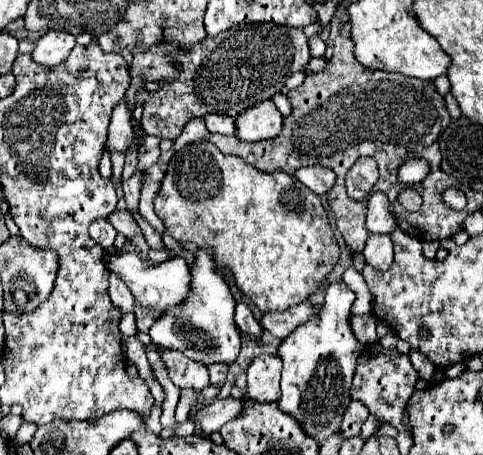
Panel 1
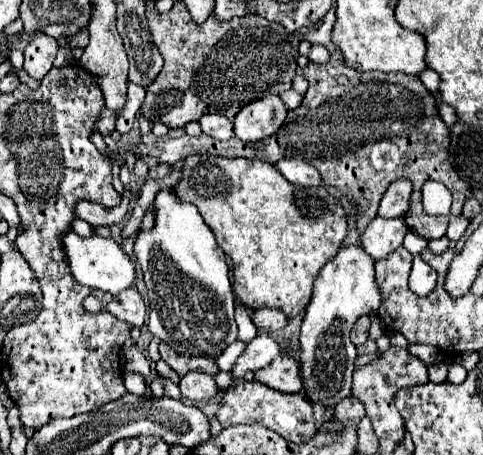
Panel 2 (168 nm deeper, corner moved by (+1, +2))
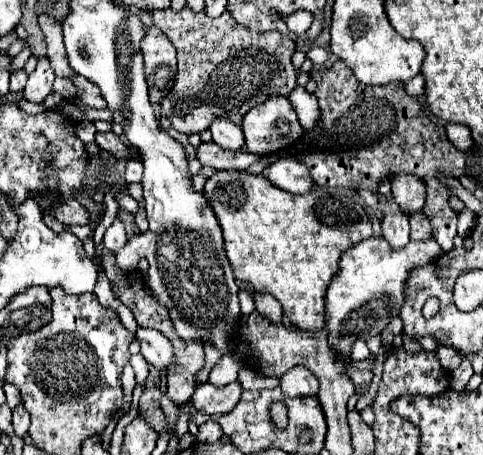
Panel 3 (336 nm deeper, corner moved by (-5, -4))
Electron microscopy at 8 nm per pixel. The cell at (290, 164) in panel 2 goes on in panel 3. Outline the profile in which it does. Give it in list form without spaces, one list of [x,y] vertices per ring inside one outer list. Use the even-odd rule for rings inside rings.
[[[280,158],[262,172],[274,186],[290,194],[306,194],[312,190],[314,182],[308,168],[294,158]]]

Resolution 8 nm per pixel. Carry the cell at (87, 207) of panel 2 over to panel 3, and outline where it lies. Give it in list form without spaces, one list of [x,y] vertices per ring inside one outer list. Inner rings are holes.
[[[66,200],[66,204],[62,204],[62,208],[54,212],[54,216],[64,224],[90,224],[92,222],[92,214],[78,200]]]

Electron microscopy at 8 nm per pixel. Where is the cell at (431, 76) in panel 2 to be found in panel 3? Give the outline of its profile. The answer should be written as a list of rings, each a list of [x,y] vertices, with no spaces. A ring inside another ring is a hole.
[[[422,74],[414,76],[414,78],[408,80],[404,86],[406,86],[406,90],[408,90],[412,96],[424,96],[424,76],[422,76]]]

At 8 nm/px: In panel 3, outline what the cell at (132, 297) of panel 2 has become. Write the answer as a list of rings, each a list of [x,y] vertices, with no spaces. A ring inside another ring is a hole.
[[[138,328],[136,340],[138,340],[140,346],[142,346],[142,350],[140,350],[142,356],[144,356],[152,366],[156,366],[158,370],[168,368],[168,366],[174,362],[172,344],[170,344],[170,340],[168,340],[162,332],[152,330],[152,328]]]

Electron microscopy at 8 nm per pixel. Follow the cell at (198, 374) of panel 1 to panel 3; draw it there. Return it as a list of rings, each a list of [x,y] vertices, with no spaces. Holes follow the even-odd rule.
[[[210,382],[198,384],[192,396],[192,404],[196,410],[200,410],[202,414],[214,416],[214,414],[226,414],[230,412],[242,394],[242,386],[240,382],[232,382],[226,386],[214,386]]]

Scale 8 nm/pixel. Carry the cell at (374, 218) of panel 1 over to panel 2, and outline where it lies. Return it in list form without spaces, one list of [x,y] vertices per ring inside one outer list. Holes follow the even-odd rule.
[[[406,178],[394,180],[388,190],[382,196],[378,216],[382,218],[400,218],[408,212],[410,206],[410,194],[412,194],[412,182]]]

